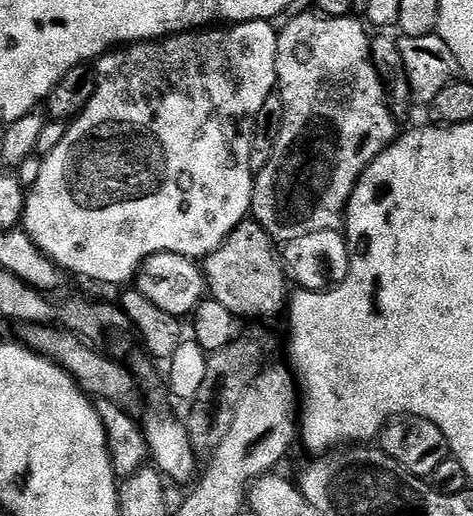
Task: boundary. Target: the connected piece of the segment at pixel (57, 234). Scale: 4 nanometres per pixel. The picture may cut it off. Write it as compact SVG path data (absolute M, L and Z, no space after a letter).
M240 21L238 23L228 24L226 27L207 27L202 31L192 31L190 33L178 33L176 37L165 37L157 41L140 41L136 44L120 48L118 51L108 51L98 58L97 64L94 66L95 76L95 94L93 99L89 99L89 103L85 107L85 111L80 113L74 121L70 122L69 128L64 139L57 147L53 148L51 154L42 158L43 165L40 167L40 174L37 181L27 193L27 202L23 208L23 219L21 228L24 233L30 235L33 243L37 243L37 247L43 253L46 253L60 269L68 274L76 273L79 277L88 277L91 281L100 281L103 285L123 285L136 280L140 265L148 261L153 255L158 253L176 253L177 255L185 255L192 259L205 259L213 251L217 251L217 247L221 247L221 243L225 243L225 239L237 228L242 221L248 220L251 213L251 196L255 190L255 177L251 168L251 148L253 147L253 139L255 138L255 124L257 123L257 115L261 115L261 107L265 104L265 99L273 96L277 89L279 76L277 75L277 43L279 42L279 34L276 26L271 21Z

